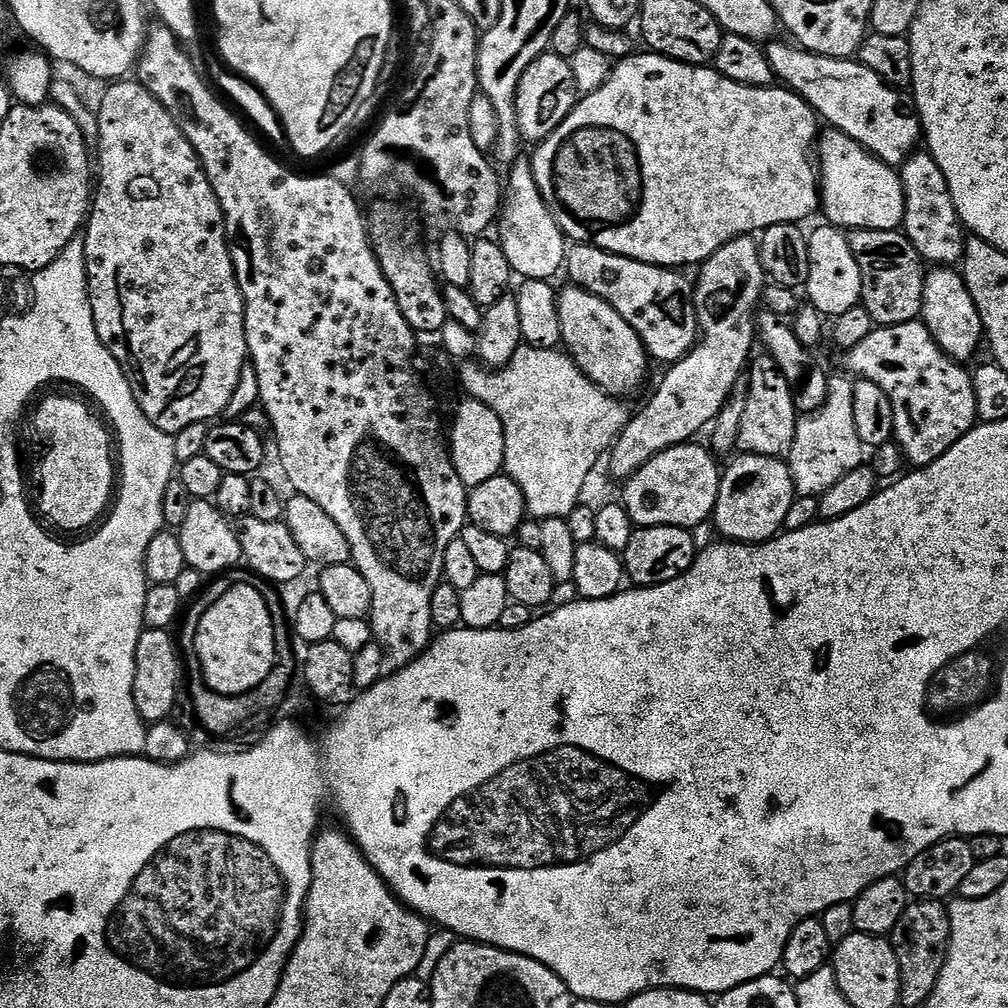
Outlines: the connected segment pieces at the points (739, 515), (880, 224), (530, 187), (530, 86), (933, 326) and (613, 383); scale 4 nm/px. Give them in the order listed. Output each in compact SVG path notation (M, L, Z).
M740 454L732 462L720 477L720 497L714 513L716 528L724 535L721 537L728 542L751 545L779 537L790 506L798 498L791 467L774 456Z
M835 130L823 133L821 150L822 156L818 158L818 186L822 195L822 212L828 215L827 223L831 227L895 232L903 225L906 198L899 171L893 165L884 164L857 140Z
M528 158L515 161L516 173L507 177L502 192L502 207L498 217L498 243L510 262L513 273L524 280L551 281L552 276L561 275L566 264L569 245L564 231L558 226L548 203L542 198L538 182L532 173L532 162Z
M549 50L538 57L522 74L516 95L516 113L520 119L520 135L525 141L543 142L550 138L562 122L576 109L578 93L571 63Z
M936 266L924 277L924 311L922 322L940 343L940 348L954 360L968 362L976 352L980 340L985 339L984 323L974 306L974 298L966 286L963 275L952 266Z
M568 286L565 292L559 293L559 297L564 335L562 344L567 355L576 361L586 378L590 378L590 382L597 384L603 392L617 398L634 395L648 376L650 357L630 322L626 322L626 318L622 318L622 314L618 314L610 302L590 294L584 288Z

